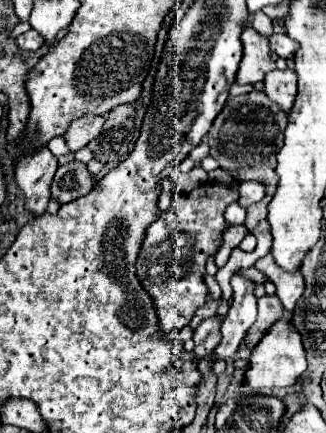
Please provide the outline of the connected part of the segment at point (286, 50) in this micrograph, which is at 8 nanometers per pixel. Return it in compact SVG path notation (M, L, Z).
M273 33L269 37L269 47L283 59L291 59L293 51L297 49L297 43L293 39L289 39L285 33Z

